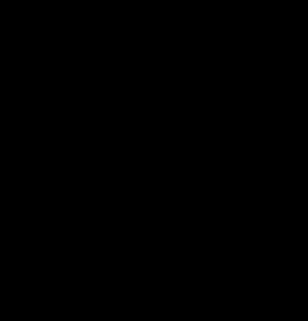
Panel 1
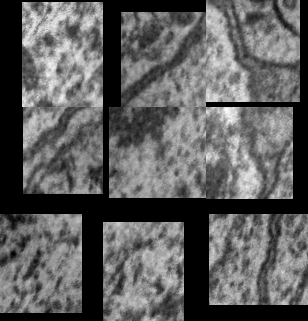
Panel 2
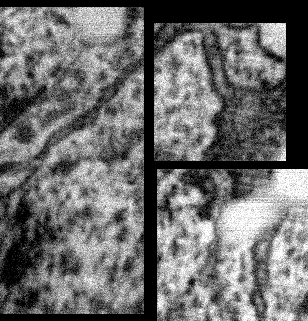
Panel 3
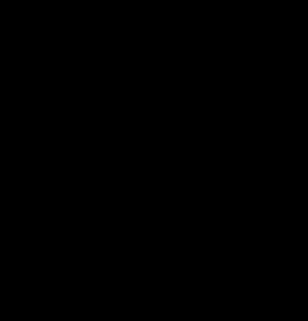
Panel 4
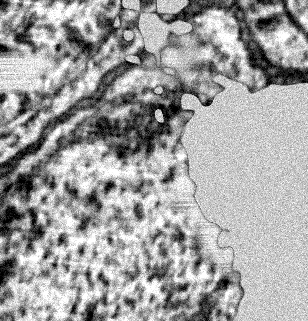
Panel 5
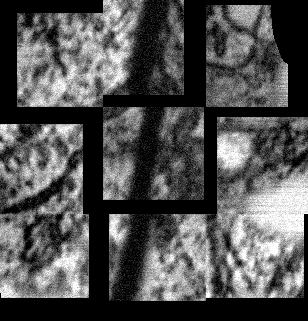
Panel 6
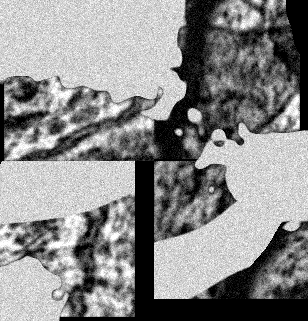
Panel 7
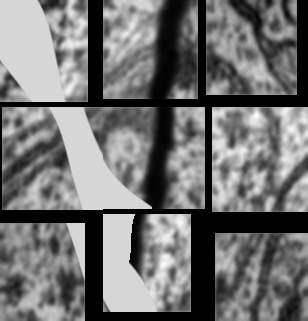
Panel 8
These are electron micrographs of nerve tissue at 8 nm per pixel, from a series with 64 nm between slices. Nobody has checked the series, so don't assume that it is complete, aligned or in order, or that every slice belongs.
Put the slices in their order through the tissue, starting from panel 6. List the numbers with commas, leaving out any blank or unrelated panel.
6, 3, 7, 2, 5, 8

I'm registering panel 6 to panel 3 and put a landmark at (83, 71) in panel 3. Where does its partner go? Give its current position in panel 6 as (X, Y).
(104, 59)

